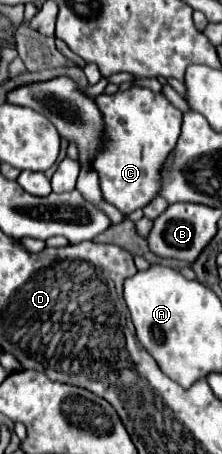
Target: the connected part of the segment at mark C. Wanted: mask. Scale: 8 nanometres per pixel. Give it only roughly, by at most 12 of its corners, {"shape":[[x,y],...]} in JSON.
{"shape":[[132,87],[94,101],[102,199],[130,215],[160,195],[182,113]]}

